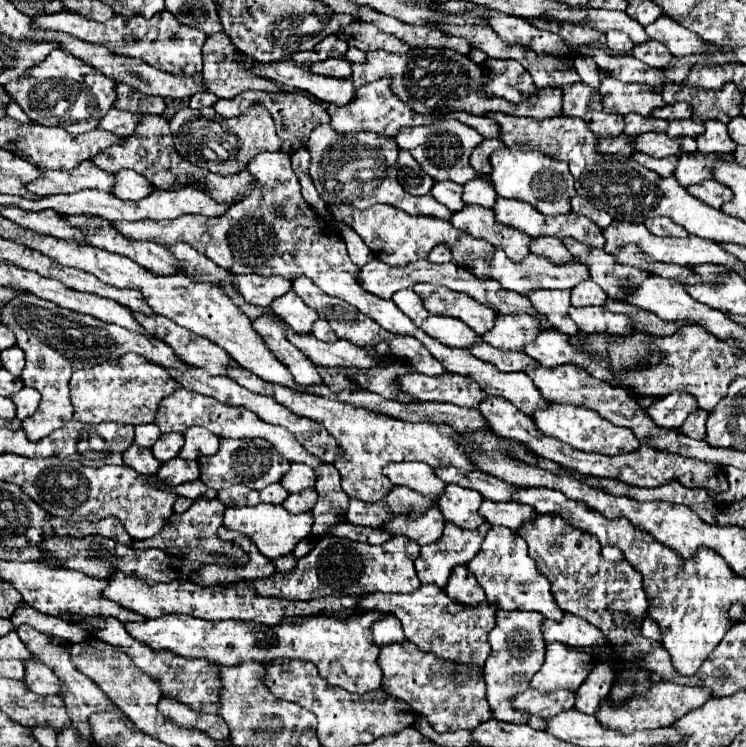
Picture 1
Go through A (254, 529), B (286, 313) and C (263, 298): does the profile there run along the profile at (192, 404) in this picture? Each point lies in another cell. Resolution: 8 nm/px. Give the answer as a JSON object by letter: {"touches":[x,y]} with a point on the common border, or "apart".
{"A":"apart","B":"apart","C":"apart"}

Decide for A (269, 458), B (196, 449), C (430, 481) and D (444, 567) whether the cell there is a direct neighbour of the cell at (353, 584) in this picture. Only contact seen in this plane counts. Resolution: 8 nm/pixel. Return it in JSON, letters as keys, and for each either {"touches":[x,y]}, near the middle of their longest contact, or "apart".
{"A":"apart","B":"apart","C":"apart","D":{"touches":[414,567]}}

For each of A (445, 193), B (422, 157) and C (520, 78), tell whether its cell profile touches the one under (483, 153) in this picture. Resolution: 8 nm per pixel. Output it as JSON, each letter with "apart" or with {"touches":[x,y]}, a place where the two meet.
{"A":"apart","B":{"touches":[470,162]},"C":"apart"}

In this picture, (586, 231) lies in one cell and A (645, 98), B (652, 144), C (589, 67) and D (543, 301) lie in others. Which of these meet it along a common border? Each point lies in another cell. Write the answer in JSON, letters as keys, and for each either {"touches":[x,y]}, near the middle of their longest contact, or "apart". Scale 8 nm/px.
{"A":"apart","B":"apart","C":"apart","D":"apart"}

